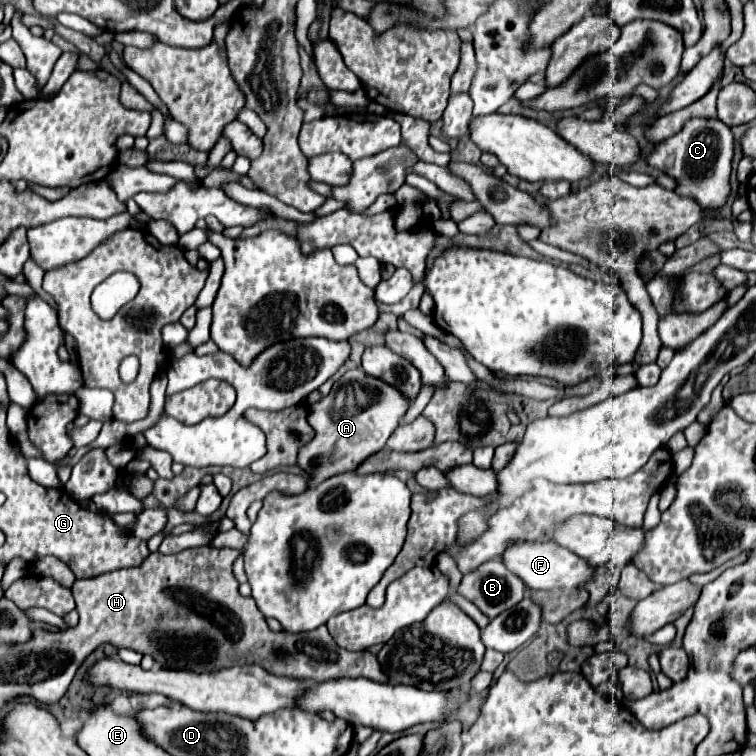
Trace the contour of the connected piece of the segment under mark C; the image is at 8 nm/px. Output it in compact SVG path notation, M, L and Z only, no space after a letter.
M690 118L676 136L656 144L646 156L650 168L662 170L676 180L676 194L694 200L702 208L720 208L730 196L734 158L734 134L718 118Z

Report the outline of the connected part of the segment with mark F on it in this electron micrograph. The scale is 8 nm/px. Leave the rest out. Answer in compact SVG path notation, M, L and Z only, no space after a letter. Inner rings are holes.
M524 540L524 542L512 542L510 548L502 554L504 566L514 572L526 586L538 588L538 590L550 590L550 588L572 588L572 586L584 586L584 582L592 576L592 566L586 564L582 558L570 554L566 548L550 542L550 540Z

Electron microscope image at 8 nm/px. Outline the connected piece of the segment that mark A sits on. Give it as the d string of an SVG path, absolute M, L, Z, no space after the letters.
M362 368L348 370L334 382L326 398L308 408L308 422L316 430L316 438L298 450L298 466L308 474L310 486L334 474L352 472L366 456L382 450L408 408L408 400L396 388L366 376Z

